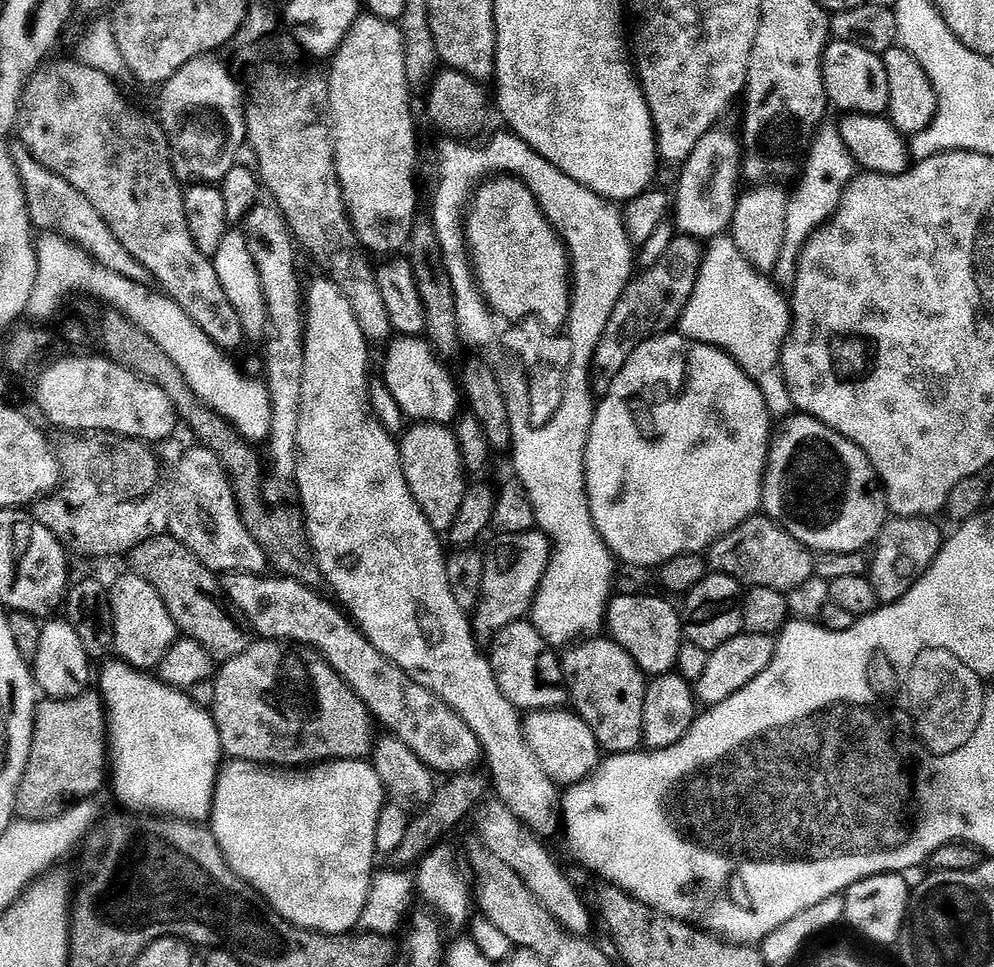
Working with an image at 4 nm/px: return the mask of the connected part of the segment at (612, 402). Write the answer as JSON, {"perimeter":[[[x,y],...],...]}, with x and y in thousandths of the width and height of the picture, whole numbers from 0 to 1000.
{"perimeter":[[[677,341],[669,343],[666,347],[656,347],[650,354],[646,354],[646,358],[638,362],[638,366],[634,366],[634,374],[630,374],[626,387],[618,391],[618,399],[603,415],[588,471],[592,518],[604,555],[612,562],[612,566],[625,580],[641,582],[642,585],[654,588],[659,588],[674,577],[691,571],[704,573],[715,568],[730,551],[766,528],[765,521],[770,520],[769,495],[773,487],[773,473],[779,456],[779,427],[773,421],[773,412],[764,396],[727,360],[719,360],[716,356],[707,356],[704,352],[695,352],[690,345],[684,344],[683,347],[682,344],[683,342]]]}

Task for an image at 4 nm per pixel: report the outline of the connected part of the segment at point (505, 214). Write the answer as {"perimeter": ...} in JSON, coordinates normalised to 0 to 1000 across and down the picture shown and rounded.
{"perimeter":[[[499,182],[488,185],[486,189],[478,195],[478,200],[474,205],[473,214],[469,220],[469,237],[471,259],[474,262],[475,278],[479,284],[479,291],[482,294],[484,303],[488,308],[490,317],[498,323],[500,328],[511,330],[511,333],[527,333],[530,327],[544,327],[551,341],[563,341],[570,336],[575,325],[575,308],[577,305],[577,280],[575,270],[573,268],[573,257],[567,245],[561,239],[560,233],[552,226],[551,220],[545,214],[545,210],[537,199],[529,199],[535,196],[535,192],[531,190],[529,185],[519,182]]]}

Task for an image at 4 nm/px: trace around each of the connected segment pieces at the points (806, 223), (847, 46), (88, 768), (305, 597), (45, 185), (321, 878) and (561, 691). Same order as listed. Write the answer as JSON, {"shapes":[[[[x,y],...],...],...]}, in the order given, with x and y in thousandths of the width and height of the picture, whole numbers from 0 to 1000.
{"shapes":[[[[830,131],[817,148],[817,155],[811,162],[811,173],[808,175],[807,183],[800,191],[801,200],[798,198],[793,208],[789,268],[785,270],[785,275],[779,282],[780,289],[786,295],[790,294],[789,296],[796,295],[800,291],[801,274],[805,271],[805,262],[809,260],[810,252],[841,222],[851,192],[857,189],[863,178],[861,164],[855,159],[844,135],[840,131],[832,132]]],[[[857,39],[838,40],[829,52],[829,88],[833,102],[846,112],[846,117],[866,116],[889,120],[895,105],[895,81],[891,77],[888,57]]],[[[90,714],[69,724],[41,723],[16,830],[28,839],[25,841],[48,842],[69,829],[96,824],[105,811],[108,790],[110,793],[109,741],[100,715]]],[[[226,592],[223,596],[224,615],[234,626],[237,624],[245,632],[246,638],[244,637],[244,640],[248,642],[253,653],[259,659],[268,662],[308,666],[311,670],[318,671],[329,683],[330,688],[358,716],[358,721],[370,731],[371,737],[381,748],[383,745],[384,748],[391,749],[389,752],[395,758],[401,760],[436,799],[463,799],[474,795],[474,790],[479,785],[484,785],[485,775],[477,755],[473,755],[471,748],[448,724],[444,724],[430,706],[415,701],[406,692],[400,690],[397,685],[390,681],[389,678],[384,677],[370,662],[369,658],[362,653],[361,648],[341,628],[338,630],[328,617],[322,616],[326,614],[323,614],[319,609],[312,608],[309,604],[303,604],[297,598],[289,600],[286,596],[274,595],[255,594],[253,592]]],[[[13,146],[9,153],[12,165],[23,188],[23,201],[27,209],[28,223],[35,237],[55,241],[86,257],[90,264],[113,281],[119,281],[138,293],[149,294],[154,291],[148,277],[143,275],[110,236],[95,211],[64,182],[50,175],[36,160],[25,146]]],[[[233,784],[222,793],[217,809],[217,822],[213,824],[211,841],[213,849],[211,855],[217,862],[217,869],[221,872],[221,878],[225,880],[230,893],[254,915],[259,918],[270,934],[278,940],[282,946],[294,951],[303,960],[314,960],[317,964],[331,964],[332,966],[344,966],[353,964],[361,957],[362,946],[368,937],[370,921],[374,915],[376,897],[374,892],[380,887],[378,877],[378,859],[380,858],[382,840],[388,830],[388,816],[378,799],[375,791],[369,785],[360,786],[331,786],[319,788],[313,792],[295,796],[290,792],[267,792],[261,788]]],[[[530,640],[517,643],[498,655],[493,673],[495,690],[499,693],[499,703],[503,713],[514,722],[524,734],[559,734],[573,721],[569,696],[560,671],[548,662],[547,657]]]]}

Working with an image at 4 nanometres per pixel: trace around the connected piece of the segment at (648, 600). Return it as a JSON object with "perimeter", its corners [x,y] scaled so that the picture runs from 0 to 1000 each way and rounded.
{"perimeter":[[[630,613],[620,614],[612,622],[610,649],[613,649],[615,661],[627,668],[638,680],[638,685],[649,700],[665,699],[677,694],[682,685],[684,669],[690,664],[690,645],[686,633],[667,615]]]}

